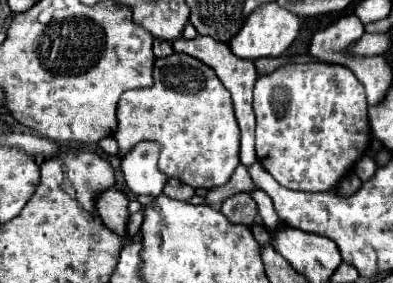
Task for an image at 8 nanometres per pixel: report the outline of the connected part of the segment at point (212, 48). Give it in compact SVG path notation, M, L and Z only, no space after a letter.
M198 35L196 39L178 39L172 43L174 51L176 53L186 53L186 55L192 55L196 59L200 59L202 63L206 63L208 67L212 67L218 75L218 79L222 81L222 85L232 93L232 101L234 101L234 111L236 111L236 119L238 119L238 125L240 125L240 133L242 133L242 149L240 149L240 161L242 165L252 165L256 163L256 151L255 151L255 128L256 118L253 111L253 89L254 83L256 83L256 67L254 67L254 61L250 59L240 59L236 57L230 47L226 43L218 43L216 39L208 39L208 37L202 37Z

